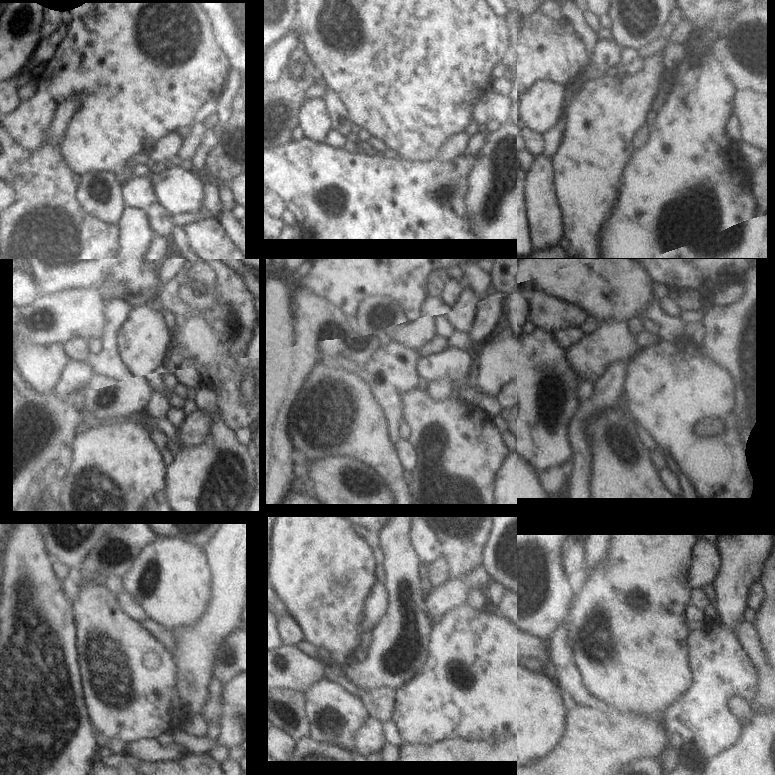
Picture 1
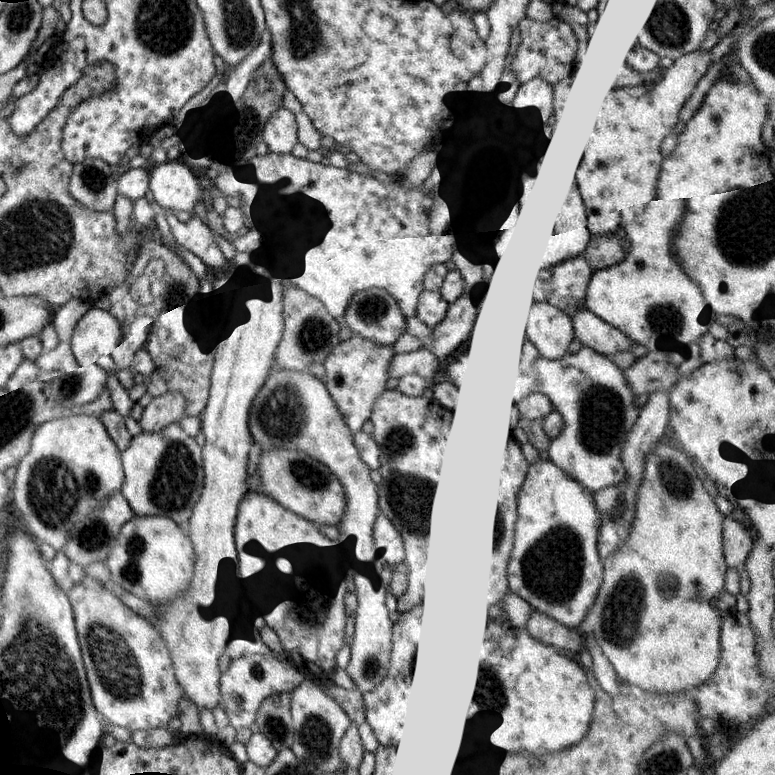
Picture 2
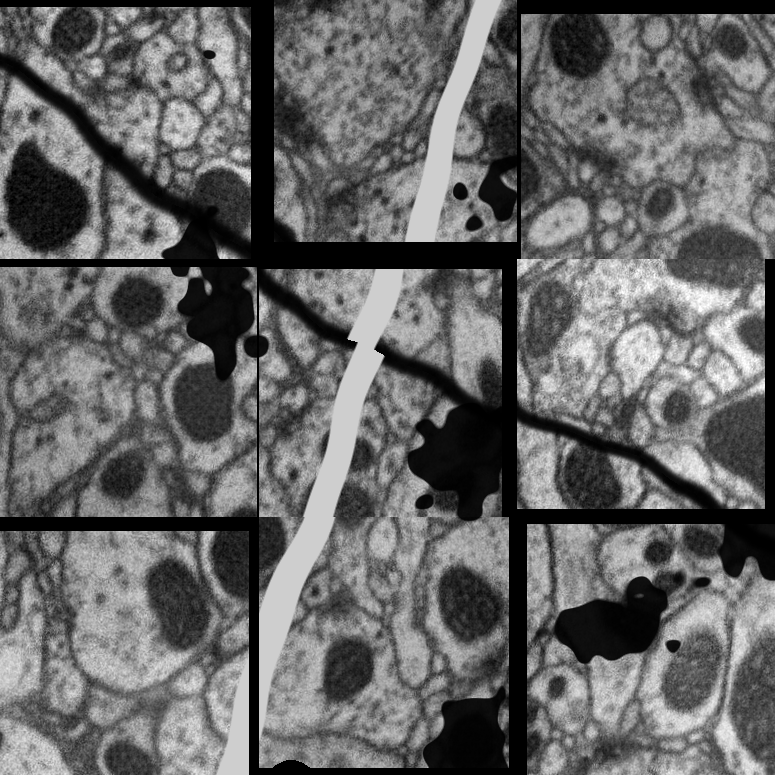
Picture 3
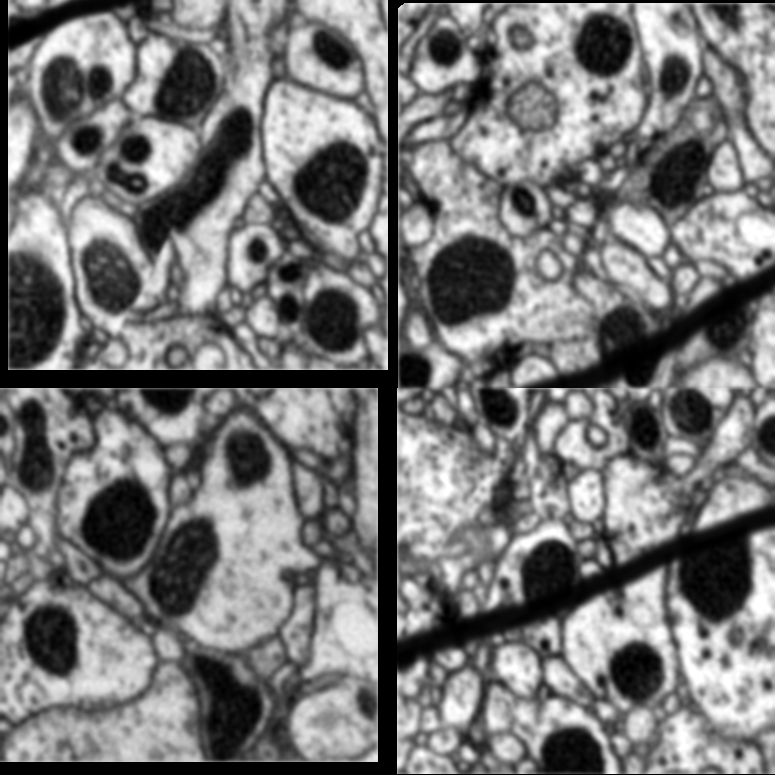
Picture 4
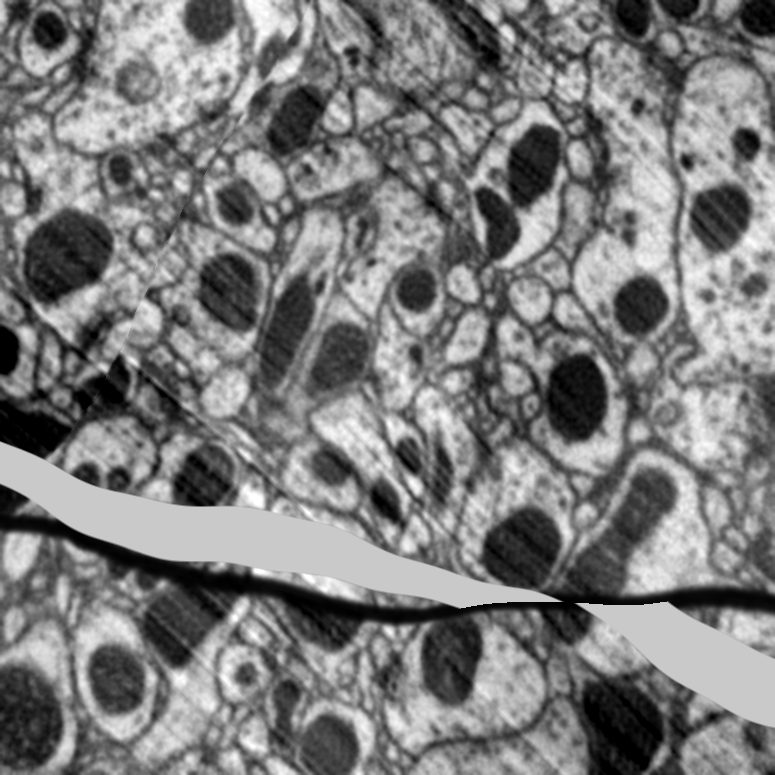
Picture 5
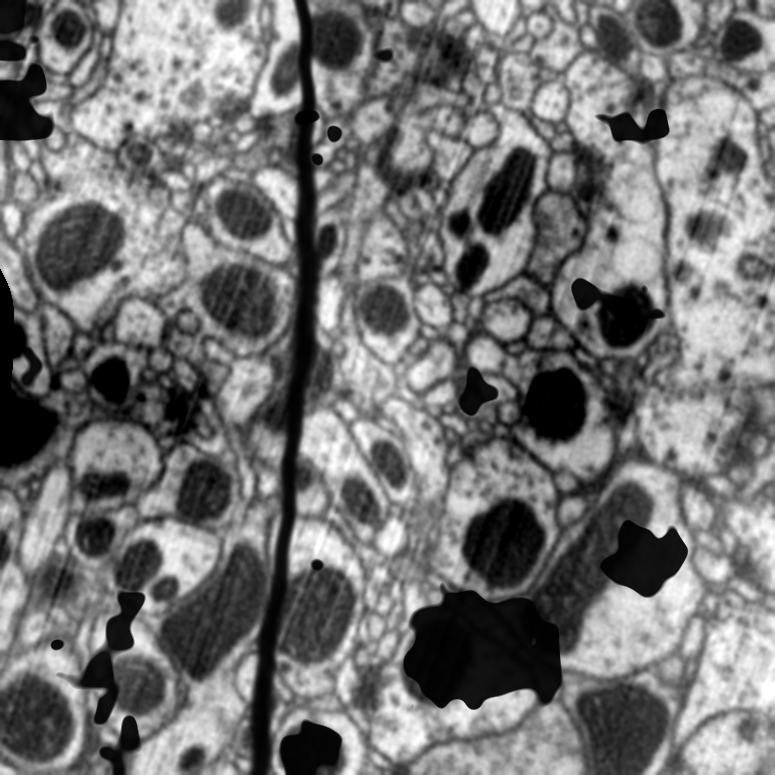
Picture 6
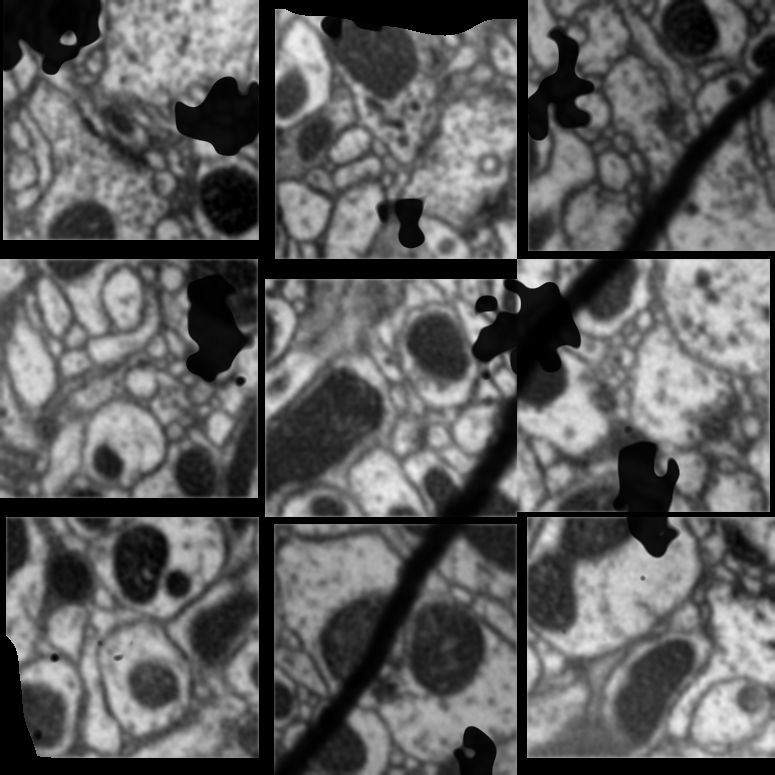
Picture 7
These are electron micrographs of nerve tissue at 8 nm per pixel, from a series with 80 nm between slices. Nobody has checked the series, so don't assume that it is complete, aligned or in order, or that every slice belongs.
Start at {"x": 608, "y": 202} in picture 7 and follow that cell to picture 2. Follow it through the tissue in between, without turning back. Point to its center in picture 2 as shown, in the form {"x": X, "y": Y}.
{"x": 606, "y": 250}

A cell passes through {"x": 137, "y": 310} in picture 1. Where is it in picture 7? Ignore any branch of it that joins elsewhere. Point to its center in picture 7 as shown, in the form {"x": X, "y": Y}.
{"x": 123, "y": 295}

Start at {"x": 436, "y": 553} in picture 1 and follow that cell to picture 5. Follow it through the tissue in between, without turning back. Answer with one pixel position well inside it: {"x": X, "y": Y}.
{"x": 416, "y": 538}

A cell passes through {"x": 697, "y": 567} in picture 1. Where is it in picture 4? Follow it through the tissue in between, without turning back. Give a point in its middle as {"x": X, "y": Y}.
{"x": 308, "y": 485}

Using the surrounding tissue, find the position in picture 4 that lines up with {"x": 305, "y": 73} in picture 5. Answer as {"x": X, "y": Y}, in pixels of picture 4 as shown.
{"x": 691, "y": 125}

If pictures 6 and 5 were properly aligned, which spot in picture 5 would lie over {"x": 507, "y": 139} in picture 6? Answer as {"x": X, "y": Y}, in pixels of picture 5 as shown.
{"x": 529, "y": 120}

